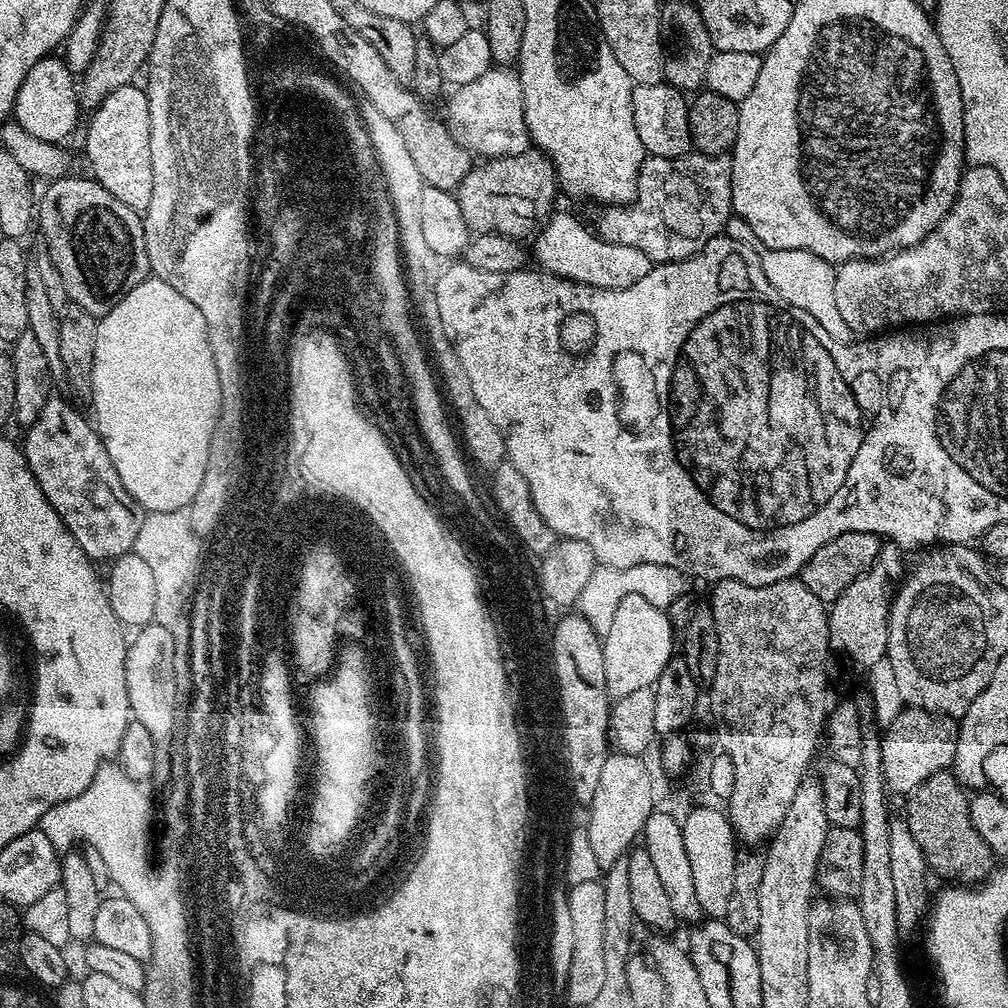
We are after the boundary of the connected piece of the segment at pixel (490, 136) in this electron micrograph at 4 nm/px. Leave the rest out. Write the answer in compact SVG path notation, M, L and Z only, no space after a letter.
M492 66L480 78L457 87L452 93L446 120L452 129L452 135L469 153L482 156L480 158L499 158L519 156L529 151L530 137L524 121L522 86L519 75L511 67Z

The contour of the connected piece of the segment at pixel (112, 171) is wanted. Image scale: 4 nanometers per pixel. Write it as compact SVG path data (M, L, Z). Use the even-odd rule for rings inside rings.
M135 83L122 86L114 90L101 104L91 113L92 121L88 124L88 164L92 167L91 175L118 202L126 202L138 213L143 213L144 208L154 204L154 166L151 156L151 138L150 138L150 103L147 102L147 94L143 87Z

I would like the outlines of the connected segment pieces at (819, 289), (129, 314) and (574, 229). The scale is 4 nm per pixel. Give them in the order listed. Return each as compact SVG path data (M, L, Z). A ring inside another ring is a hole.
M761 247L758 252L758 263L770 286L786 298L798 310L806 310L814 318L818 318L818 326L824 327L826 334L843 344L853 339L853 332L846 321L842 319L842 313L838 311L838 302L834 296L834 282L836 281L836 268L827 260L818 258L806 250L774 250Z
M163 279L142 281L114 310L99 317L90 389L96 411L94 427L104 441L106 454L110 454L110 462L114 462L114 470L118 470L118 478L122 478L122 486L149 513L172 512L200 484L219 400L216 372L208 350L210 339L202 311Z
M555 211L535 235L532 256L543 271L553 276L572 280L576 284L592 285L595 288L626 289L636 285L639 279L651 275L654 260L632 242L610 243L596 235L566 213Z

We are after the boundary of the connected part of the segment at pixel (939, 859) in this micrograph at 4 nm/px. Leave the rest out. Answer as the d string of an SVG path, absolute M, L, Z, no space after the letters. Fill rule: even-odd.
M945 770L916 788L909 795L905 824L910 826L914 840L923 851L929 869L948 880L964 886L983 883L994 870L996 857L989 844L978 834L969 814L969 795L955 773Z

